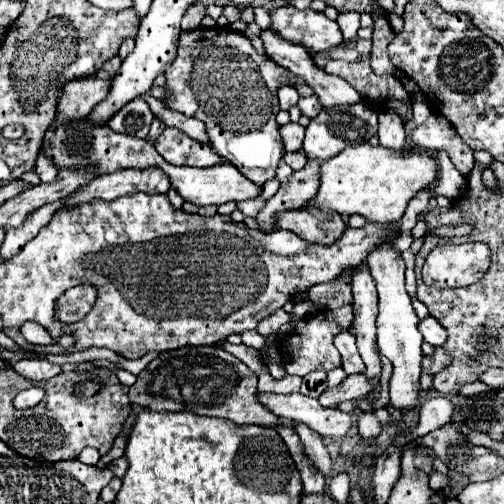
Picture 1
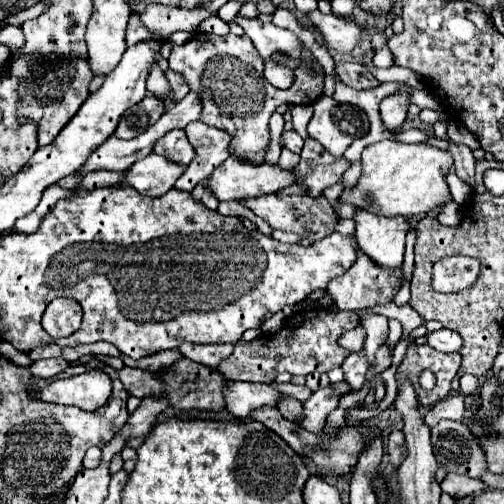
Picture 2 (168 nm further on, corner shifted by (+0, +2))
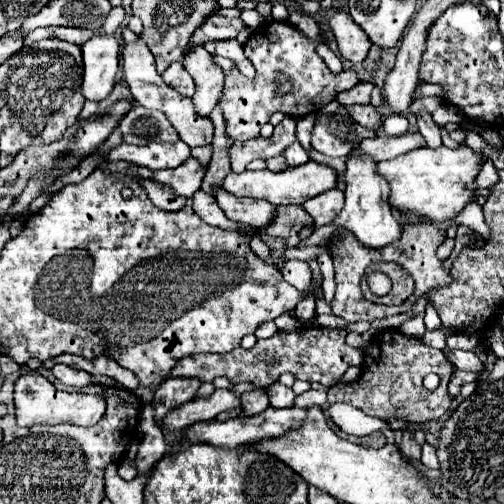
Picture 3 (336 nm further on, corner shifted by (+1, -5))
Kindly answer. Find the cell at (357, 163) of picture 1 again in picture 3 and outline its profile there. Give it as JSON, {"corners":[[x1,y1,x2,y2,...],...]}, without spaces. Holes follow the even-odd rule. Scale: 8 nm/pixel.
{"corners":[[467,144,457,148,417,148,391,160,379,162,379,174,391,184,391,206,401,212,427,216,435,222,453,220,469,202,475,200,475,178,485,162,483,154,473,152]]}

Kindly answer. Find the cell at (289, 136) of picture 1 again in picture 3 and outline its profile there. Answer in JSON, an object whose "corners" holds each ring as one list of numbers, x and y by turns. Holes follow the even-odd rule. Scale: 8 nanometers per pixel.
{"corners":[[299,142,291,144,291,146,283,152,283,156,285,156,285,160,287,160,289,166,301,166,301,164,309,162,309,154,305,152,305,148,303,148]]}

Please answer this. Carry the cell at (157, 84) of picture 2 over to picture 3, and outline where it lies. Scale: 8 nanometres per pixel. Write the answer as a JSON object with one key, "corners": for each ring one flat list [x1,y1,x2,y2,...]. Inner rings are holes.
{"corners":[[137,40,137,42,125,42,123,44,123,52,121,52,121,60,123,60,123,78,127,80,127,84,131,88,131,94,133,94,133,98,135,98,137,104,141,104,145,108,157,108,157,110,165,112,167,118,169,118,169,122,173,124,173,128,179,132,181,140,185,144,189,144,191,148,213,142,213,124,211,124,211,120,205,118,205,116,199,116,193,110,191,98,181,96,177,90,173,90,171,86,167,86,163,82,163,78,155,70,153,54,149,52,149,48,141,40]]}

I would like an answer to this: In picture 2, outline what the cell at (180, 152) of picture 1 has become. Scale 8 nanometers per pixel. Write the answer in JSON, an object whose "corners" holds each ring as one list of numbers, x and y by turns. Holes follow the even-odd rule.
{"corners":[[172,129,160,141,156,141,154,153,162,155,168,161,174,161,178,165,188,165,196,157,196,153,182,129]]}

